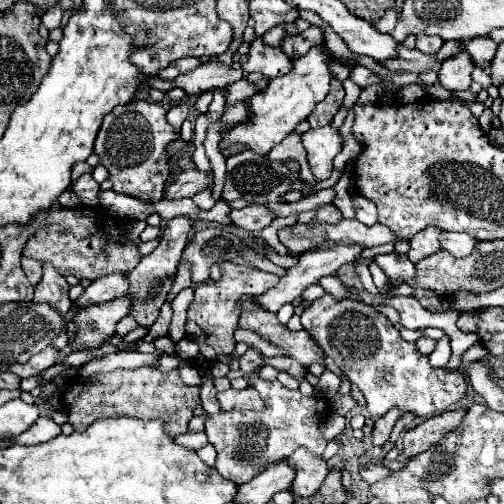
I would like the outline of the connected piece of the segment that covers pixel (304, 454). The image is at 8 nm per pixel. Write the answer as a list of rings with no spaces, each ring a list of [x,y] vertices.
[[[295,450],[289,456],[289,466],[295,470],[295,478],[291,482],[291,494],[295,498],[311,498],[327,476],[327,462],[307,450]]]

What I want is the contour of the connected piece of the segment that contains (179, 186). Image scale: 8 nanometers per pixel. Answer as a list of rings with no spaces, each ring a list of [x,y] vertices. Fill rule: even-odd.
[[[191,168],[173,178],[173,182],[167,186],[165,198],[167,200],[193,198],[197,192],[207,190],[211,184],[213,184],[213,172],[201,172],[197,168]]]

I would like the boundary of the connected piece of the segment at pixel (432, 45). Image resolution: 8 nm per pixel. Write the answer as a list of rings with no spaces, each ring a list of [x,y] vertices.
[[[417,34],[417,44],[415,48],[421,52],[437,52],[443,46],[443,40],[437,36],[429,36],[429,34]]]

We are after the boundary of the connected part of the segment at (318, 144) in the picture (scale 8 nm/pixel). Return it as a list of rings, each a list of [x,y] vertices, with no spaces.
[[[333,126],[311,128],[303,136],[307,162],[317,180],[327,180],[333,170],[333,158],[341,152],[341,136]]]

